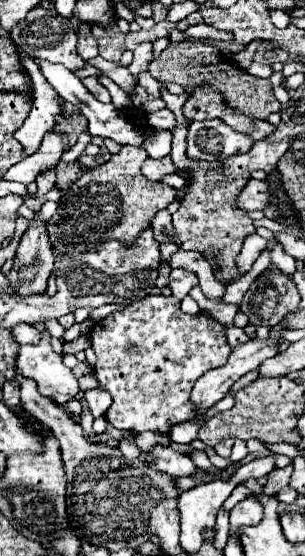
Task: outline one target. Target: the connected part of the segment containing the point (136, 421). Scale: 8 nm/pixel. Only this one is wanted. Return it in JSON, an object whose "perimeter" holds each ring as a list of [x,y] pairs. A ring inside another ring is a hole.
{"perimeter":[[[147,295],[121,311],[111,313],[109,317],[95,323],[91,329],[91,347],[97,355],[97,363],[93,365],[97,381],[111,393],[113,405],[107,409],[105,417],[111,421],[115,429],[125,429],[133,433],[141,431],[163,431],[167,433],[171,425],[189,421],[193,417],[195,407],[189,401],[191,389],[195,381],[207,373],[207,369],[215,369],[225,365],[231,355],[231,347],[227,345],[223,325],[217,323],[209,315],[187,315],[179,309],[179,299],[173,295]]]}

